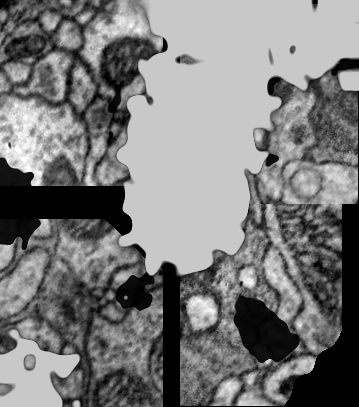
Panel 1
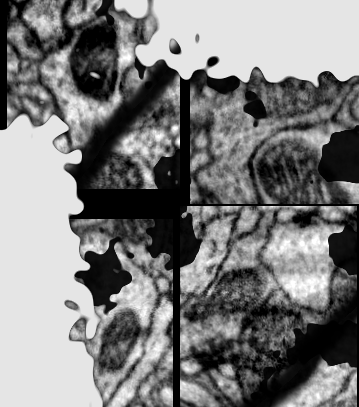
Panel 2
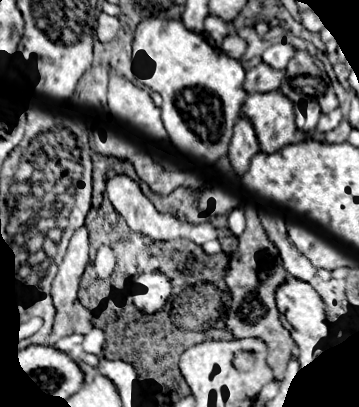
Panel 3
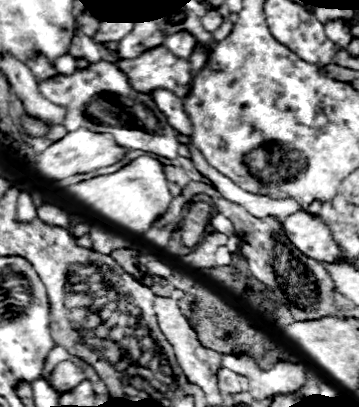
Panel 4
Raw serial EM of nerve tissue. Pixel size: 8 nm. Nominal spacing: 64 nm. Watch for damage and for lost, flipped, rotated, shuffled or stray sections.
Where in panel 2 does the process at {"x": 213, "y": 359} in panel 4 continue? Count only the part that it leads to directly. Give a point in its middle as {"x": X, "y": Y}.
{"x": 330, "y": 374}

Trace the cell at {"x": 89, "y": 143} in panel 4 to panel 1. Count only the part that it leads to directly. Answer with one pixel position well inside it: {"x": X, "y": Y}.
{"x": 10, "y": 296}

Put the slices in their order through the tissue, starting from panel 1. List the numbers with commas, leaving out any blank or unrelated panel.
1, 3, 2, 4

